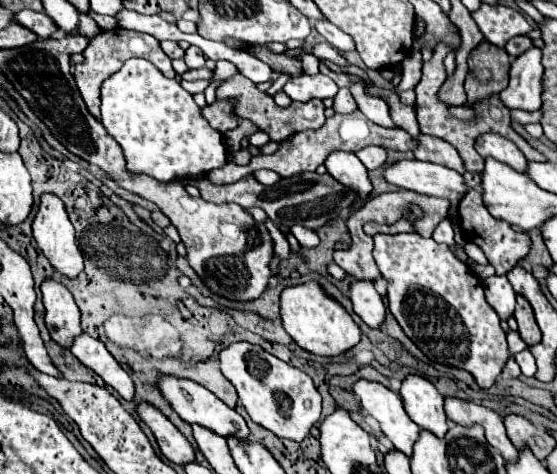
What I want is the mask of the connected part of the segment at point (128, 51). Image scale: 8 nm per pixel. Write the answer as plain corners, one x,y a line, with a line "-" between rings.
105,30
105,32
101,32
101,34
97,34
91,42
89,42
89,46
83,50
83,62
81,64
77,64
73,70
73,76
75,76
75,82
77,82
77,88
79,88
79,92
81,92
81,98
83,98
83,102
85,102
85,106
87,106
87,110
97,118
97,120
101,120
101,114
99,114
99,90
101,90
101,84
103,84
103,80
107,80
111,74
115,74
121,66
123,66
123,62
125,60
129,60
129,58
145,58
145,60
149,60
153,66
157,66
161,72
163,72
163,76
167,76
167,78
175,78
175,70
173,70
173,66
171,66
171,58
161,50
161,46
159,46
159,42
153,38
153,36
149,36
149,34
141,34
141,32
131,32
131,30

